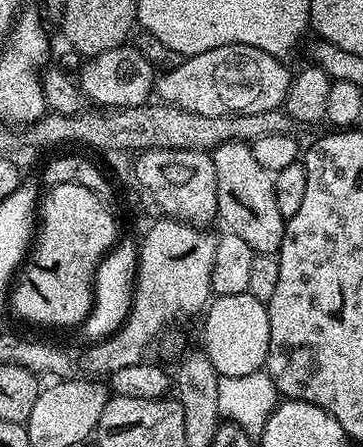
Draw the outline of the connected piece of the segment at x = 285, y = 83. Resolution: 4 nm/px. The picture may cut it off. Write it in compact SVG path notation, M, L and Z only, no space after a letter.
M246 45L215 47L211 51L203 51L196 53L194 57L184 58L179 63L179 67L164 70L156 78L155 93L156 96L161 96L158 98L164 104L177 105L181 109L208 117L228 117L239 113L271 111L284 106L289 84L294 79L294 74L289 73L285 64L286 62L282 58L267 55L265 51L259 51L255 47L247 47Z

